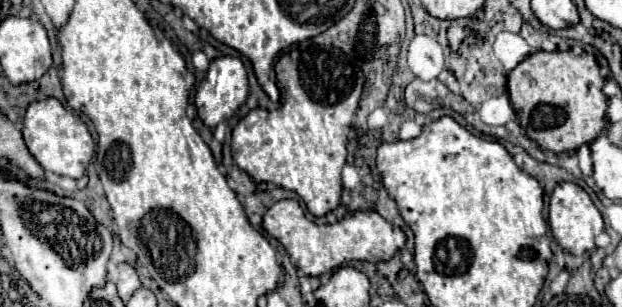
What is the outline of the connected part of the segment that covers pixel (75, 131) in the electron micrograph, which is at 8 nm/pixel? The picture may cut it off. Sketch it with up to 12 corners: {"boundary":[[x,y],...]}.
{"boundary":[[57,98],[33,102],[23,140],[45,172],[81,178],[87,124]]}

